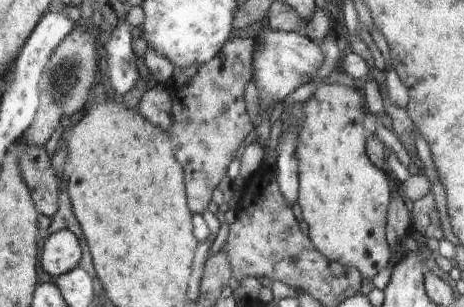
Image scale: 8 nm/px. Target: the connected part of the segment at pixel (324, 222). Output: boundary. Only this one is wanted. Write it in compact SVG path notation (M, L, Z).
M321 82L302 103L302 120L296 123L298 203L313 245L326 258L355 266L371 277L387 265L388 205L391 187L385 171L367 159L363 139L363 99L355 87Z

